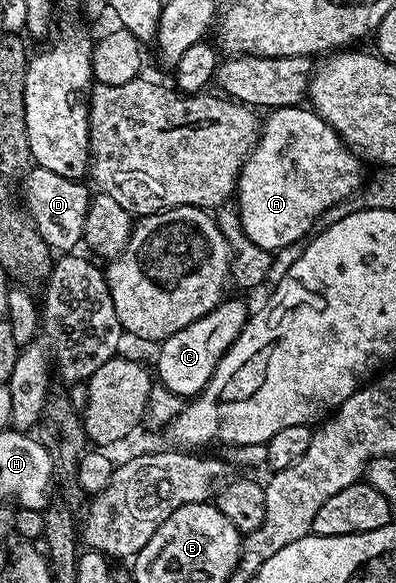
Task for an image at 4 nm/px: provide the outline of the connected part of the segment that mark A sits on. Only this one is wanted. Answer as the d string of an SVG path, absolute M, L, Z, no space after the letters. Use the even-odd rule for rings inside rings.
M311 107L271 109L263 117L258 142L242 166L240 177L236 179L234 204L240 207L238 223L245 230L247 238L270 253L303 240L311 233L315 220L324 210L360 191L366 180L366 173L360 169L360 164L361 157L351 152L340 140L340 135Z

